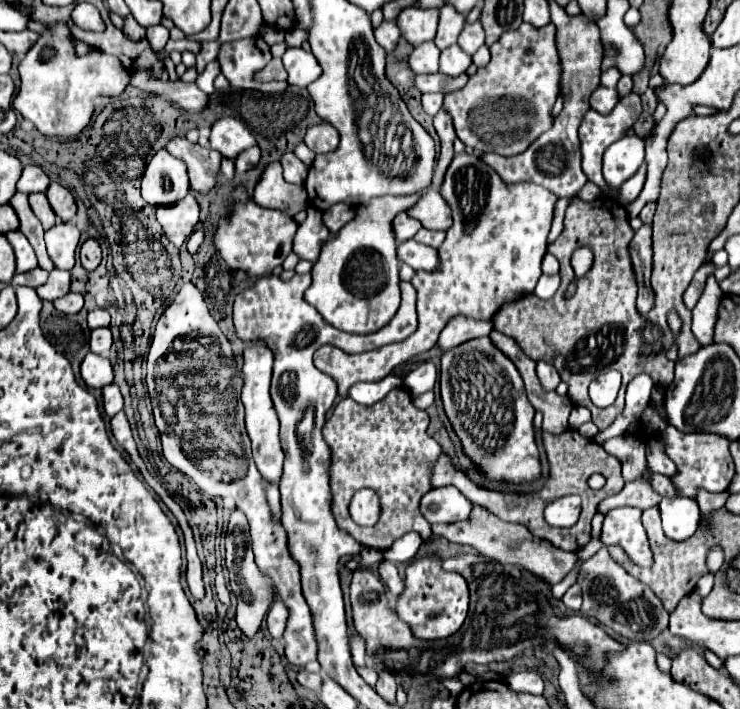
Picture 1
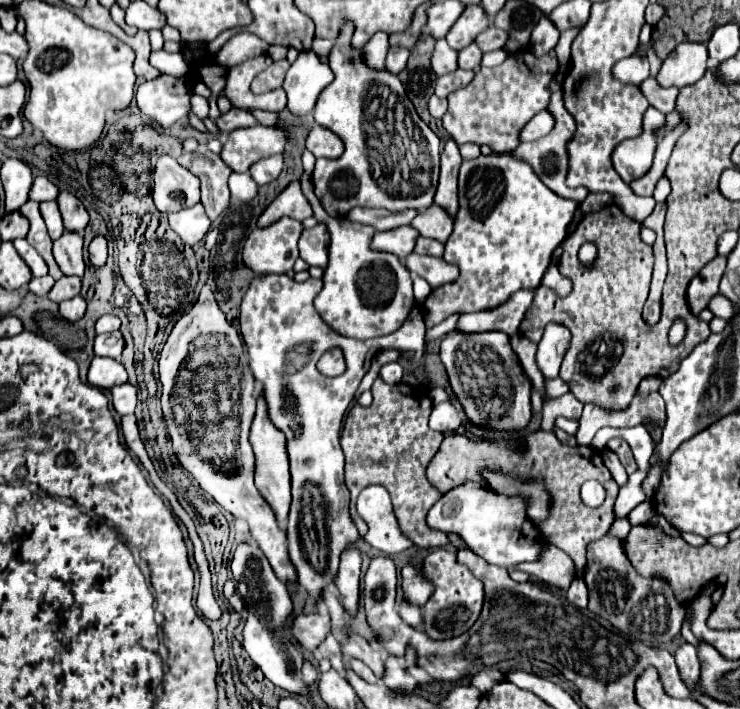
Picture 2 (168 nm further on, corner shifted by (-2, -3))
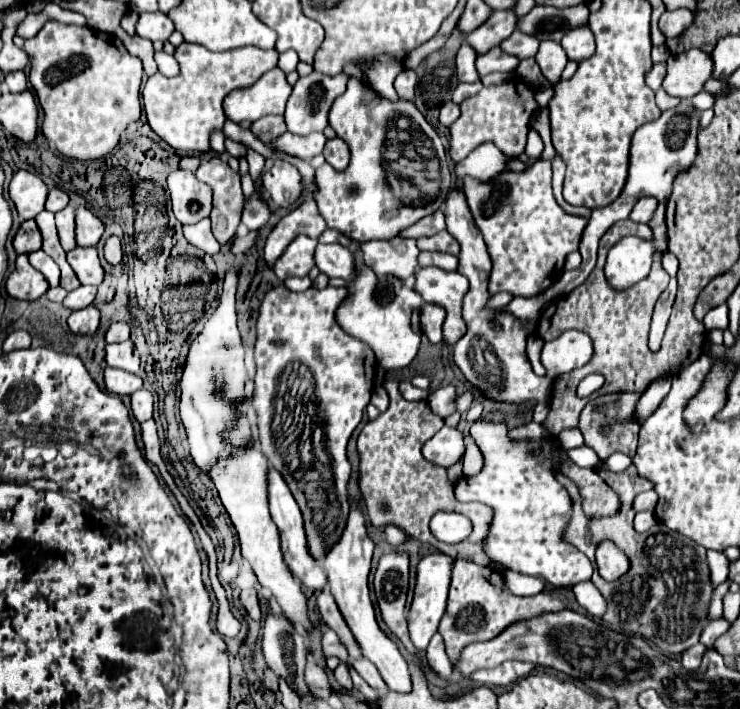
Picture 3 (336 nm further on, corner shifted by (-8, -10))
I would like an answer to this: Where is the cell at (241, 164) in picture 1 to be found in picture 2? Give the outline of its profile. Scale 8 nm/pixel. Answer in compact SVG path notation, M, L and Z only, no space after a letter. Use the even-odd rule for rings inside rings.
M273 154L269 158L259 160L257 164L251 166L251 176L259 186L265 186L269 182L273 182L283 170L283 154Z

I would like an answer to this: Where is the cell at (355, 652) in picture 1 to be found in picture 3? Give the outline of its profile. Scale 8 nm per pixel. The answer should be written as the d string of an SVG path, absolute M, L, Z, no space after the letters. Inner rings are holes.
M273 467L269 469L269 511L271 511L273 523L279 529L281 551L283 551L283 557L285 557L291 573L297 575L307 589L311 591L322 590L327 585L327 575L325 575L323 567L309 555L307 541L305 541L305 529L303 529L303 517L301 517L299 505L295 503L289 487L285 483L285 479L281 479L281 473L279 471L273 471Z

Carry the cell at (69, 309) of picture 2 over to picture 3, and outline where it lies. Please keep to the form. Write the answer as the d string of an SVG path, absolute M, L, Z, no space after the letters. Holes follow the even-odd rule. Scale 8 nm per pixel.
M89 305L85 309L79 309L79 311L73 311L67 319L69 323L69 329L73 333L79 333L79 335L93 335L97 331L97 325L99 325L99 311Z

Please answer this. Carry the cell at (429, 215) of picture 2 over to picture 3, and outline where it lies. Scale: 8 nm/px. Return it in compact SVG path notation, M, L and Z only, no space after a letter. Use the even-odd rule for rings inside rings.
M439 231L437 235L429 235L429 237L419 237L417 247L421 251L443 251L451 255L457 255L459 251L457 241L453 239L453 235L449 235L449 231Z

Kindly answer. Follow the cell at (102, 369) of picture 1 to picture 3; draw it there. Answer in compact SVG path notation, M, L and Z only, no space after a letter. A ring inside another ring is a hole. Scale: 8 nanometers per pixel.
M107 367L105 369L105 389L115 395L131 395L133 391L141 389L143 381L139 375Z

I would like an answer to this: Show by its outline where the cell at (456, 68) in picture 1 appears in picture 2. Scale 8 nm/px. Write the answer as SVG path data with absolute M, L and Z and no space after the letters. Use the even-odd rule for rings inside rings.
M473 42L473 44L469 44L467 48L463 48L459 52L459 68L463 68L463 70L475 70L481 64L481 58L483 58L483 52Z

